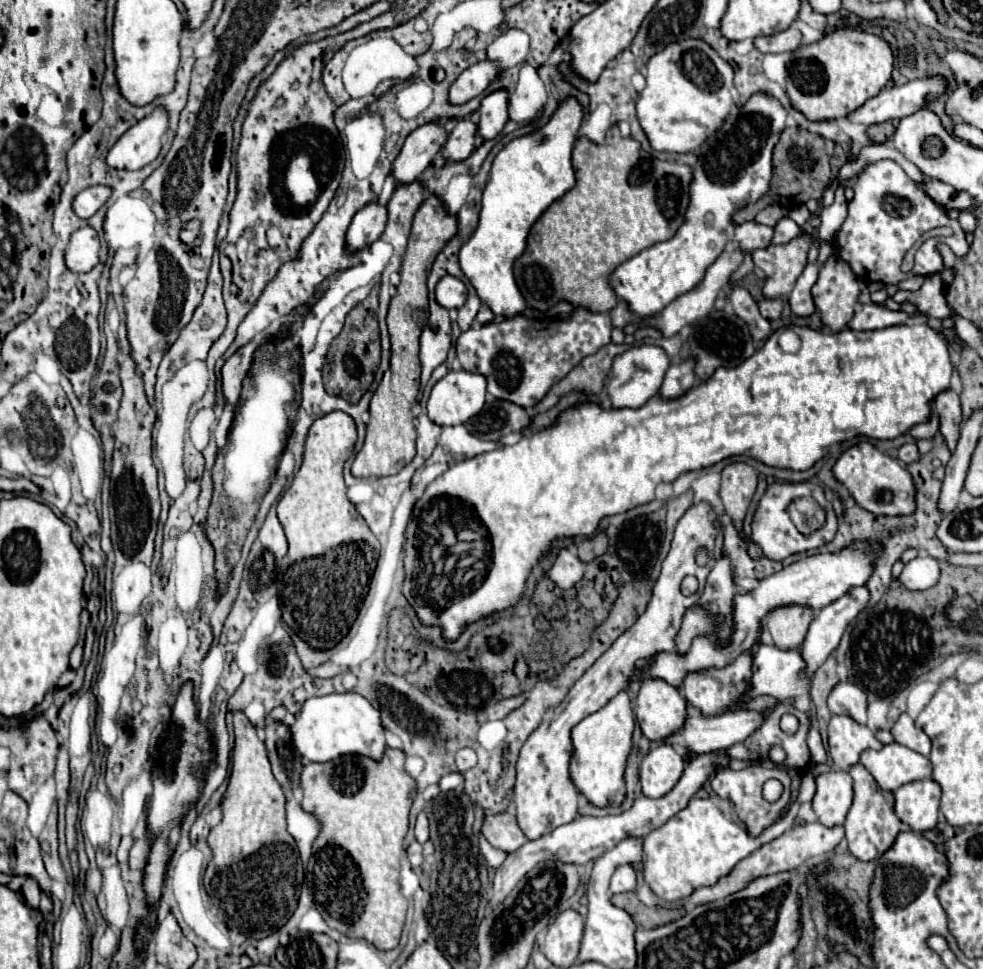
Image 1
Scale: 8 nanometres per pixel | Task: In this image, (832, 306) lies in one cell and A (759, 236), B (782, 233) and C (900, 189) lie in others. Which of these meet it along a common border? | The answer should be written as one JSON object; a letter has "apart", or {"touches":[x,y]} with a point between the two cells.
{"A":"apart","B":"apart","C":{"touches":[849,267]}}

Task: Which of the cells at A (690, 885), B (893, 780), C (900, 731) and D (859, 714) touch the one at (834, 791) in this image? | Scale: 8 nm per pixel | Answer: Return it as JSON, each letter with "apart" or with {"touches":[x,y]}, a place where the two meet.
{"A":{"touches":[815,791]},"B":"apart","C":"apart","D":"apart"}

